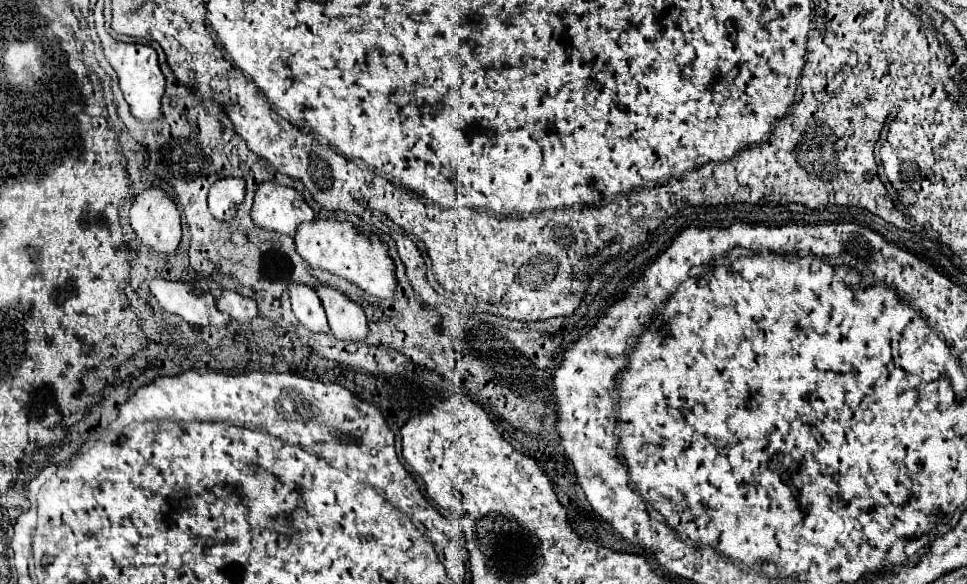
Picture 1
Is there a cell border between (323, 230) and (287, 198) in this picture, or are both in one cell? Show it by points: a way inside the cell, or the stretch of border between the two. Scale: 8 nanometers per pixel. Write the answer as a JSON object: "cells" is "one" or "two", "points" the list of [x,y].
{"cells":"two","points":[[294,238],[297,234],[298,228],[302,224],[313,222],[314,219]]}

